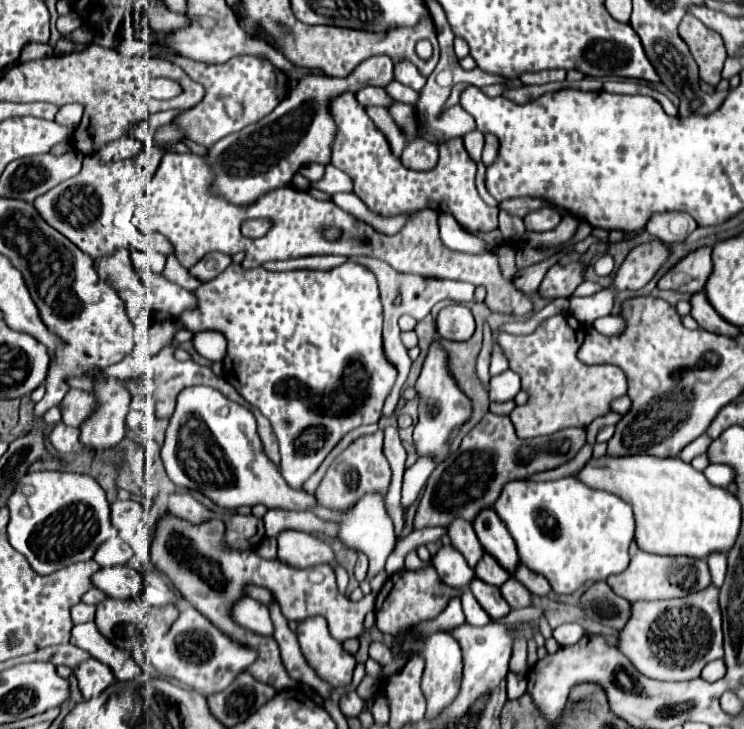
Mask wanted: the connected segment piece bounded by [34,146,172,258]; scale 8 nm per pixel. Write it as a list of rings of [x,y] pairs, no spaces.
[[[158,146],[144,148],[134,158],[122,162],[100,164],[98,156],[90,156],[88,164],[82,166],[80,174],[68,178],[48,190],[46,194],[34,200],[34,208],[38,214],[60,234],[64,234],[70,242],[74,242],[82,252],[92,258],[112,256],[114,252],[126,250],[158,250],[168,254],[172,250],[170,242],[164,236],[144,236],[136,226],[128,222],[128,214],[132,214],[132,198],[146,182],[154,176],[164,150]]]

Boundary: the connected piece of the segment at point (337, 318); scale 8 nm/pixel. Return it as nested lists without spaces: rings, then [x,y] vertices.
[[[346,262],[338,268],[332,268],[328,272],[320,270],[296,270],[296,272],[268,272],[264,268],[258,270],[242,270],[240,264],[232,264],[226,268],[220,276],[216,276],[210,282],[204,282],[194,294],[198,294],[198,310],[192,310],[190,314],[182,314],[182,322],[186,322],[186,328],[190,332],[200,332],[200,330],[218,330],[226,336],[228,340],[228,354],[222,360],[224,366],[224,378],[238,390],[238,394],[248,400],[252,406],[256,406],[272,424],[272,430],[278,438],[280,444],[280,474],[288,482],[288,486],[302,488],[302,484],[318,470],[322,460],[330,454],[330,450],[340,442],[344,434],[350,430],[364,426],[364,424],[374,424],[382,416],[384,400],[392,392],[392,386],[396,382],[398,370],[396,366],[386,358],[384,346],[382,346],[382,302],[380,302],[380,290],[378,290],[378,280],[372,270],[368,270],[362,264],[356,262]]]

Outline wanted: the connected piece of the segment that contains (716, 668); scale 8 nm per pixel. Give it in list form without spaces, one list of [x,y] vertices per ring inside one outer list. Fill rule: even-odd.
[[[714,660],[714,662],[706,664],[704,670],[702,670],[702,678],[704,678],[706,682],[716,682],[716,680],[720,680],[724,674],[726,674],[724,660]]]

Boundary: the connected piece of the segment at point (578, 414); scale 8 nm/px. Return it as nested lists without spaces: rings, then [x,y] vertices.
[[[556,314],[546,318],[532,334],[514,336],[508,332],[498,334],[498,344],[508,356],[510,368],[520,374],[522,390],[530,394],[524,406],[516,406],[510,420],[518,438],[536,438],[554,434],[562,428],[586,428],[594,418],[612,412],[612,400],[628,394],[628,380],[618,366],[586,366],[576,358],[584,341],[585,327],[572,318],[572,314]]]

